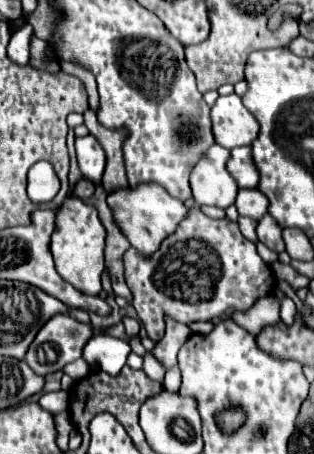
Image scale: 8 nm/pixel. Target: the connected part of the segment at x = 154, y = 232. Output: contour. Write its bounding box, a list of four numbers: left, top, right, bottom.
[106,183,188,255]

